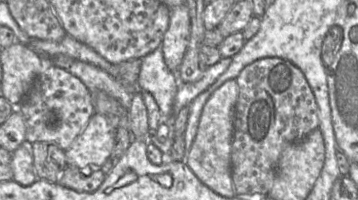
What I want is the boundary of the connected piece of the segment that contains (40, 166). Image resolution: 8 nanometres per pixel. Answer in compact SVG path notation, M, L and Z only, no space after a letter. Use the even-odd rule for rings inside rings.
M34 142L31 145L31 152L37 177L57 183L67 166L65 150L55 144Z

